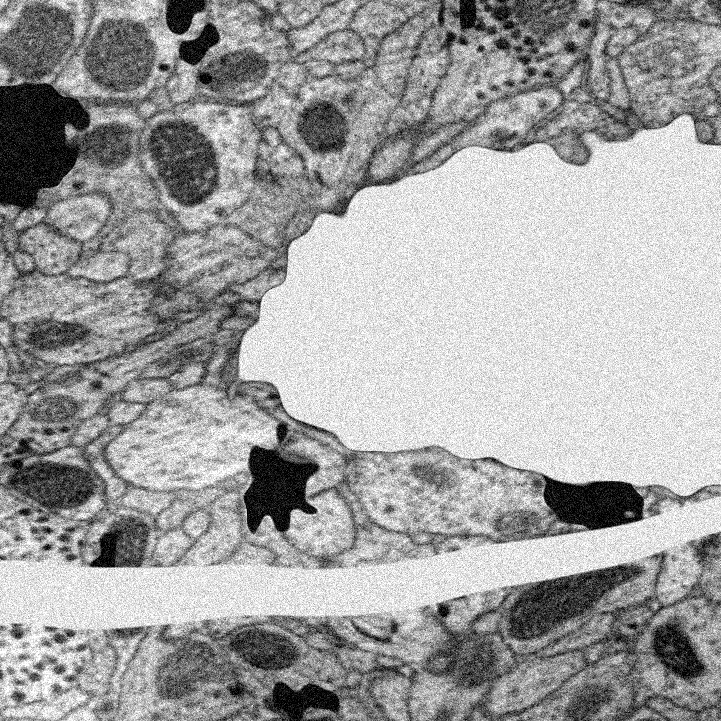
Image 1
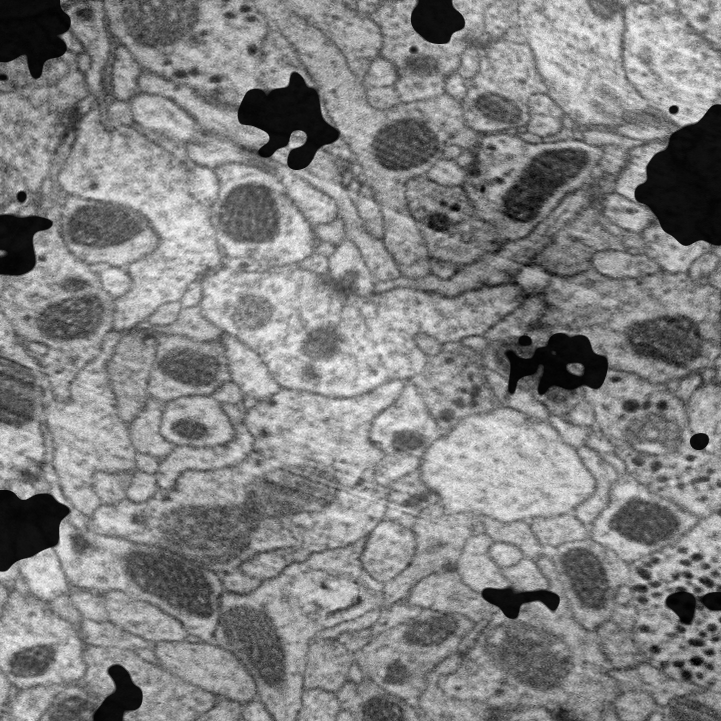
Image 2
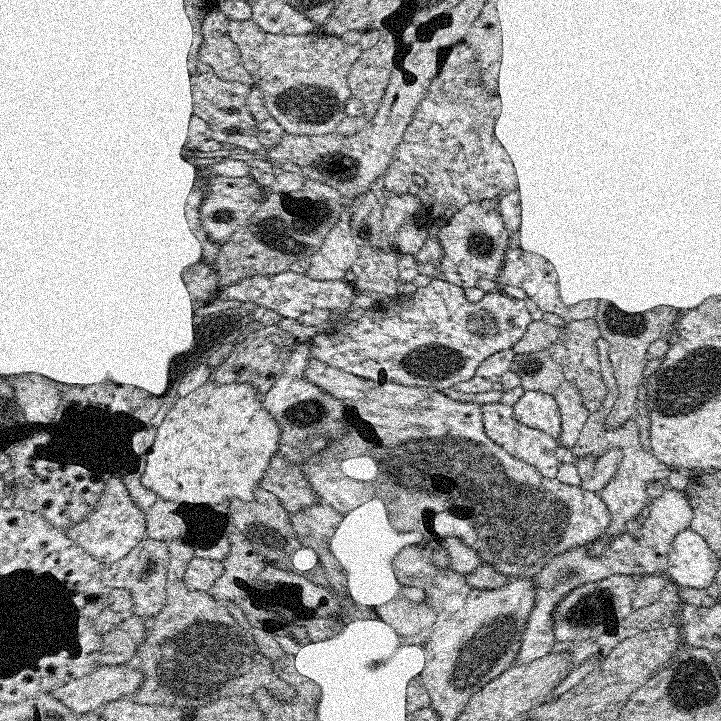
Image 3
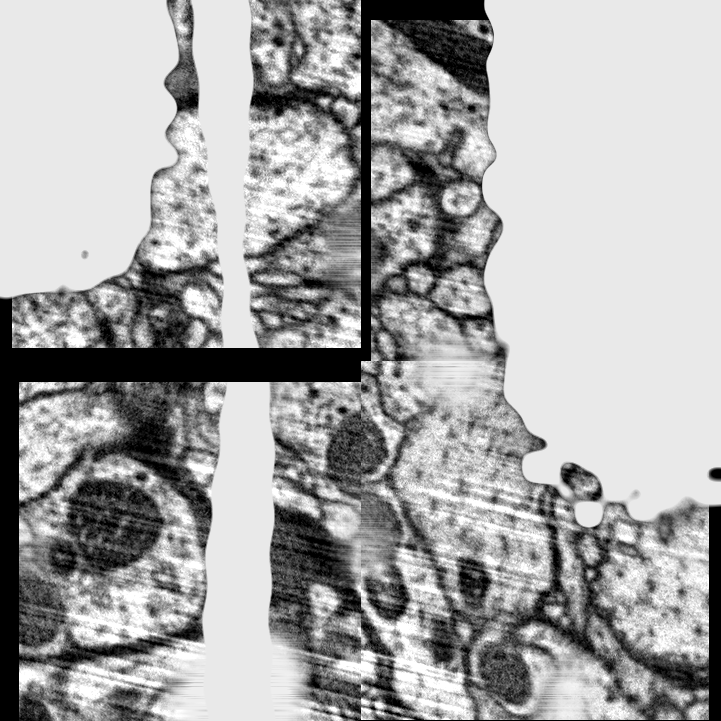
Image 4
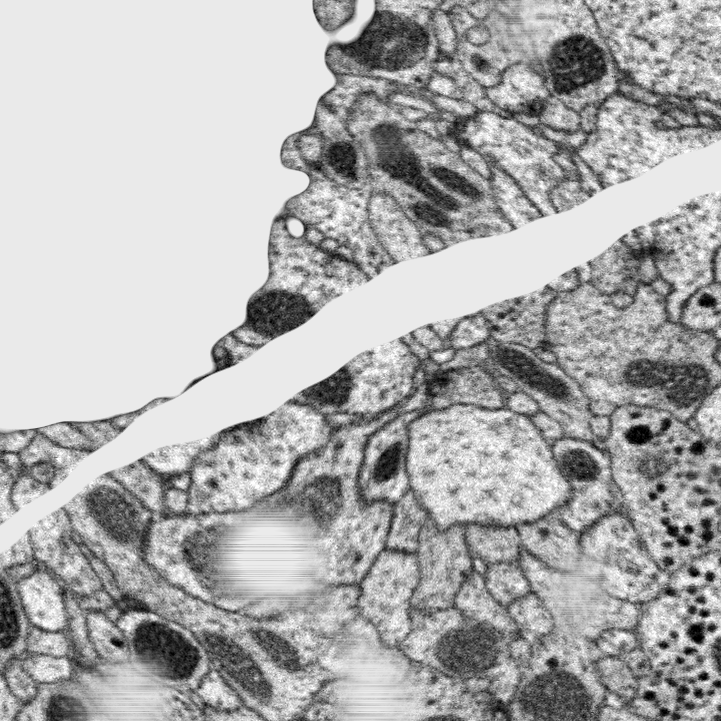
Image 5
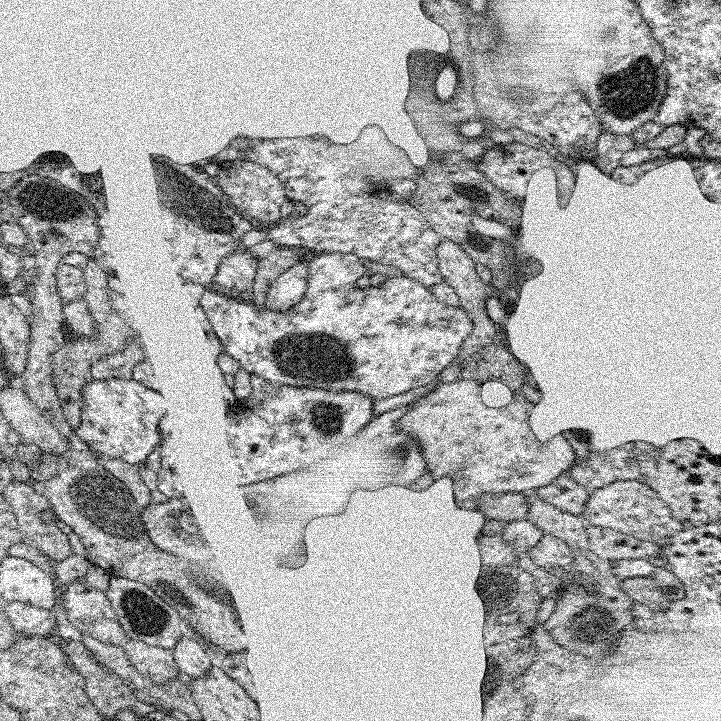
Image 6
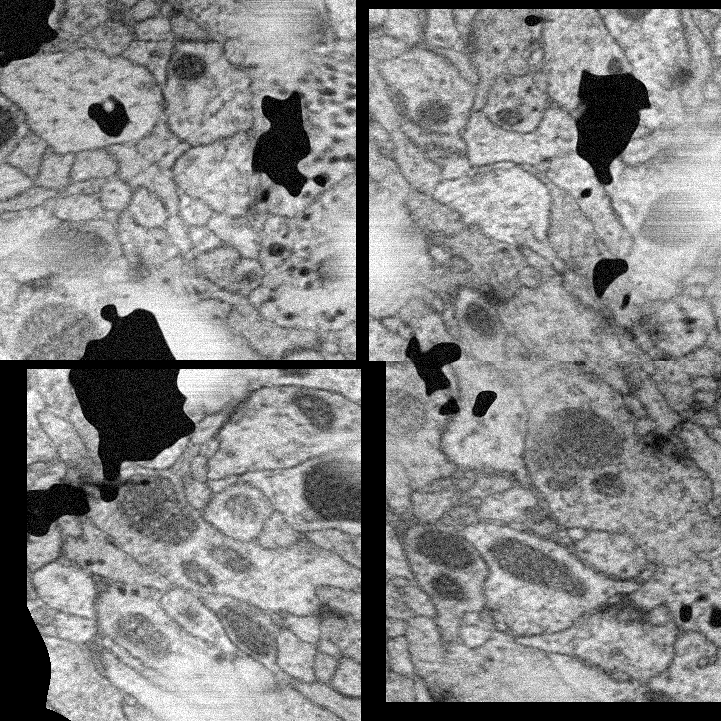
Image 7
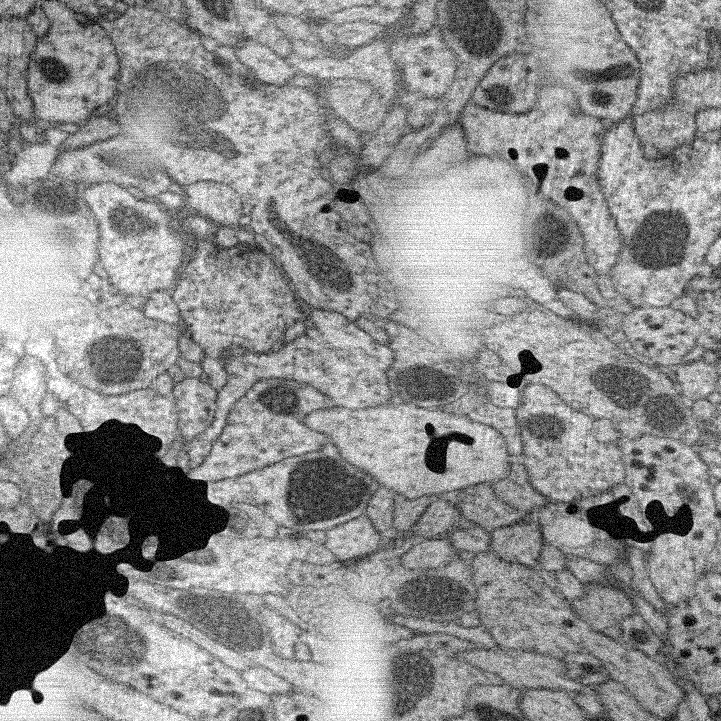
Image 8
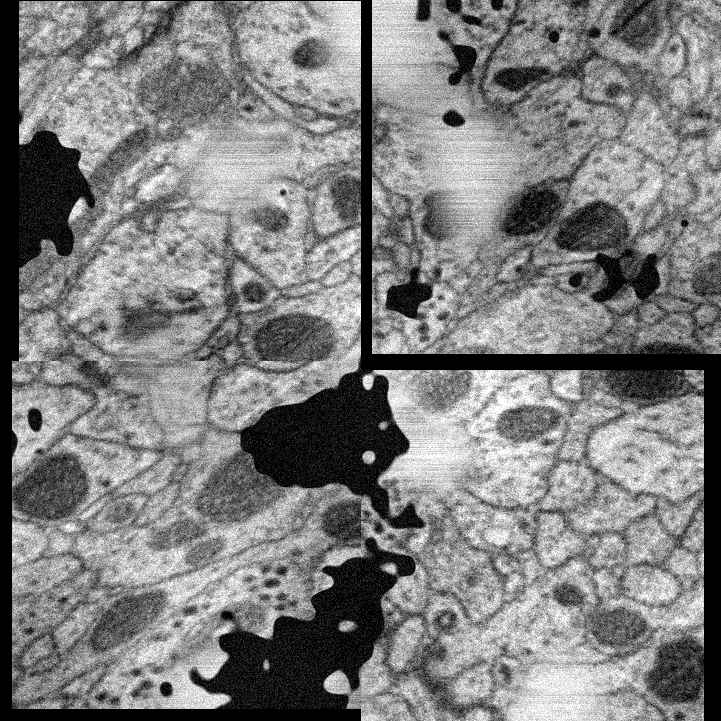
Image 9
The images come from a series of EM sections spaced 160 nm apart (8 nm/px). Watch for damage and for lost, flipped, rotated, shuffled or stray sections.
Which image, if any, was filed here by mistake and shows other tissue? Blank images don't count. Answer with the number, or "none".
4

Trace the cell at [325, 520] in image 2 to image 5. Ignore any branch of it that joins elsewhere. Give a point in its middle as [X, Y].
[318, 519]

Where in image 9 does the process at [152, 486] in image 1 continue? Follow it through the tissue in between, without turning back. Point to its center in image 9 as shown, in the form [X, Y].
[674, 447]

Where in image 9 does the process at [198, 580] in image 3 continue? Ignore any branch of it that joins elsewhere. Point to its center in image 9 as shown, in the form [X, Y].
[555, 543]

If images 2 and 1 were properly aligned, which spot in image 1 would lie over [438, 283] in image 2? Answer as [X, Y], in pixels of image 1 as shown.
[272, 277]

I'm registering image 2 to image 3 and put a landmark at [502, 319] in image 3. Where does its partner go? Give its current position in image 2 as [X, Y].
[227, 307]

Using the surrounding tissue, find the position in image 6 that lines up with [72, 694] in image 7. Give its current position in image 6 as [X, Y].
[28, 697]

